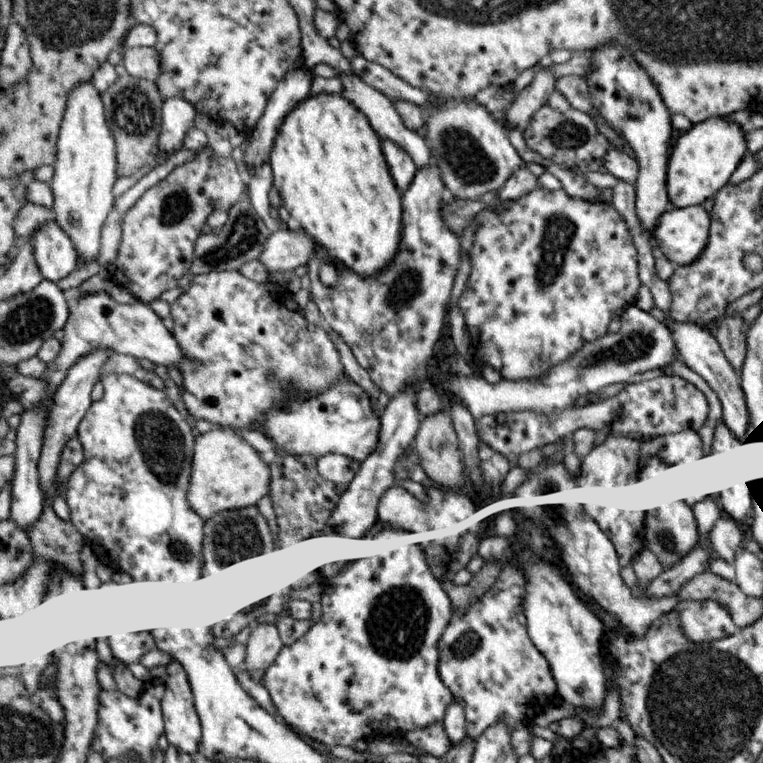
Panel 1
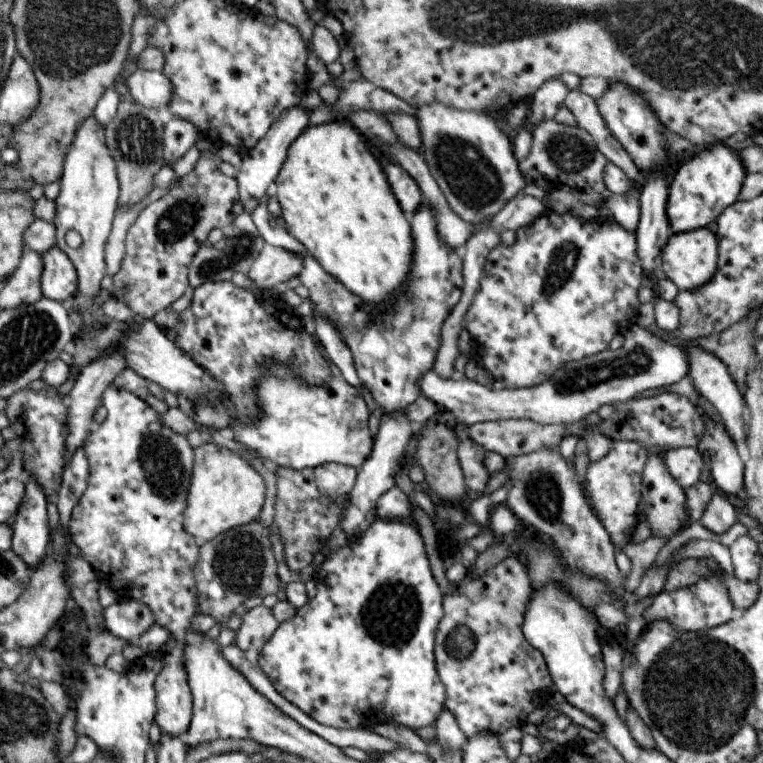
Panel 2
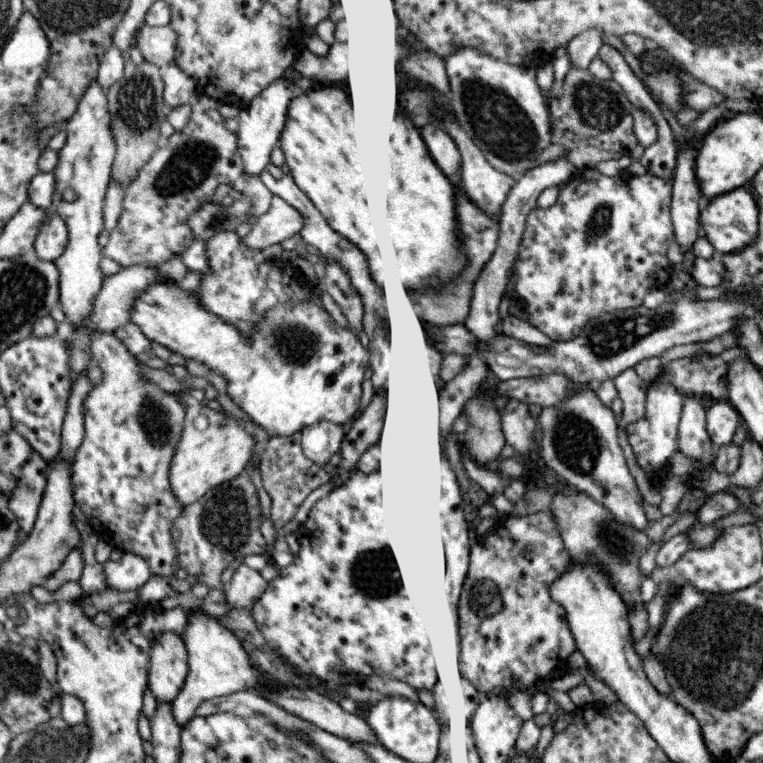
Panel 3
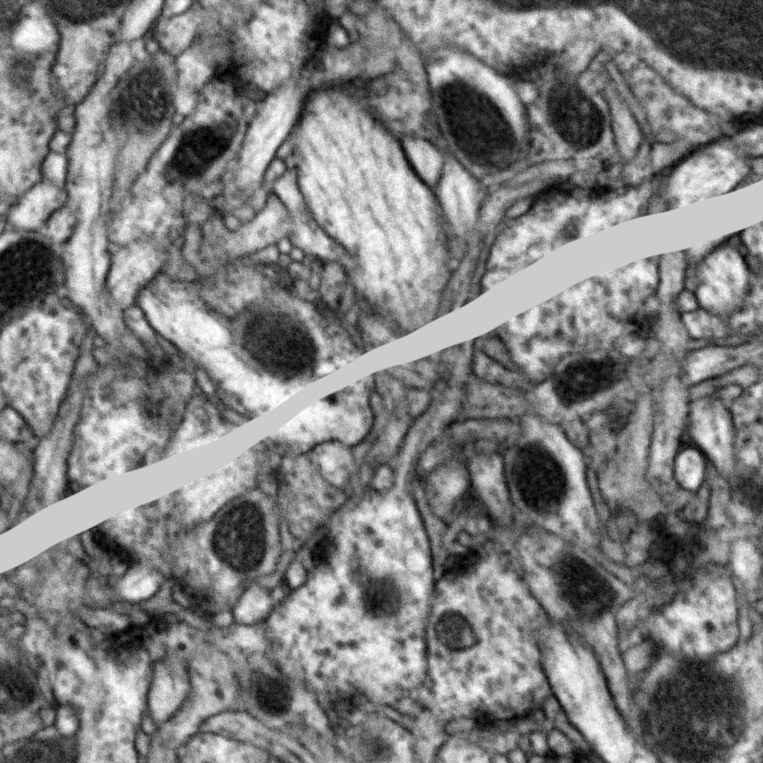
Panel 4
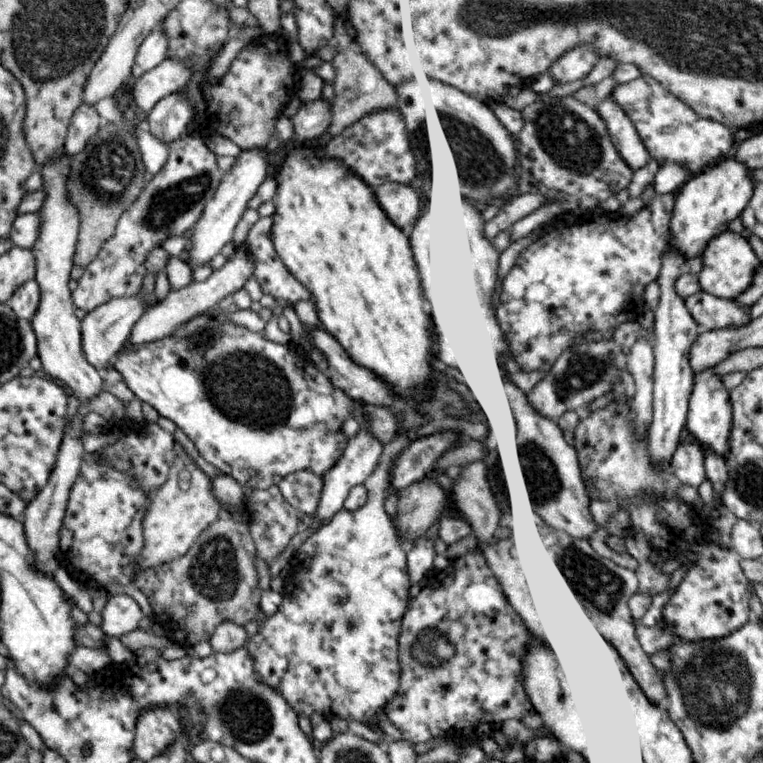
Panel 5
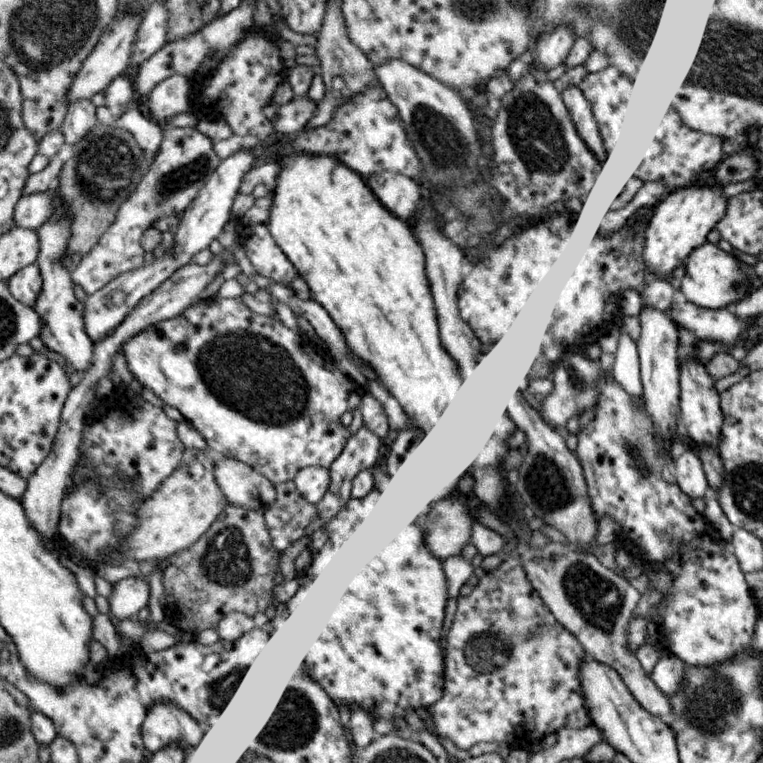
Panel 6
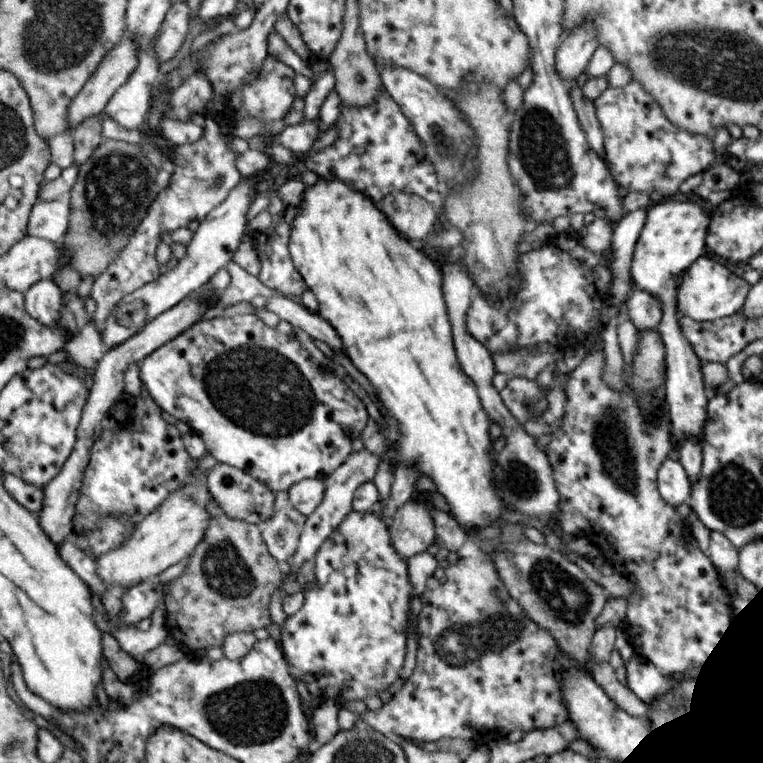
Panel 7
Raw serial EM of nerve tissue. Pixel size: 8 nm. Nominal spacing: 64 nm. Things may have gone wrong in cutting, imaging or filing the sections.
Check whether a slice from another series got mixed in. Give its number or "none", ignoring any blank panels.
none

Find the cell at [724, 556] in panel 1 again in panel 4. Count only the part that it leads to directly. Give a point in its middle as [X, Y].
[718, 503]

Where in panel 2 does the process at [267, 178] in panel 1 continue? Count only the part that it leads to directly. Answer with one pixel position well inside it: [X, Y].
[390, 355]

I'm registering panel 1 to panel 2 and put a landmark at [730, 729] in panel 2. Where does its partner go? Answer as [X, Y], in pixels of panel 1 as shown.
[733, 741]

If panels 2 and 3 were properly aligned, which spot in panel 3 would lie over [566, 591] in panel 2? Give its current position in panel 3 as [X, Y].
[598, 548]

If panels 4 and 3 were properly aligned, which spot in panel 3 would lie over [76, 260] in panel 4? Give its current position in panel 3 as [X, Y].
[64, 281]

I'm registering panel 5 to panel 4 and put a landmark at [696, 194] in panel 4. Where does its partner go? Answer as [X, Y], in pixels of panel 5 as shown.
[712, 212]

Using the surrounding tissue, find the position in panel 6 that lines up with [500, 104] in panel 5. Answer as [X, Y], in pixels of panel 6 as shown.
[481, 98]

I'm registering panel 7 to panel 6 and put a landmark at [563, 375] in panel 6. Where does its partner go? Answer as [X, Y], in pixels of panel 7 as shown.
[545, 378]

